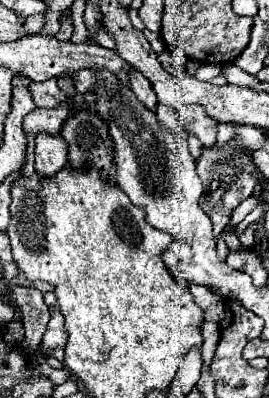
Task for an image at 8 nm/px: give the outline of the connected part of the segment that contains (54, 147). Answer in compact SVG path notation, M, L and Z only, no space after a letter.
M37 134L35 138L35 170L41 176L53 176L67 164L67 144L55 134Z

